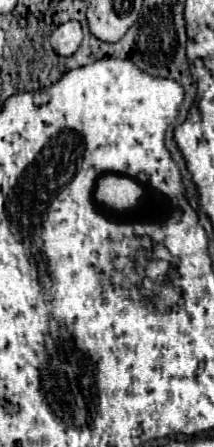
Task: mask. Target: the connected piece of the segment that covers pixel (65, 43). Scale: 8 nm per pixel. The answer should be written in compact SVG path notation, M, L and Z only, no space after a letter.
M72 19L72 21L66 21L66 23L58 25L52 31L50 43L52 43L52 49L58 55L62 55L62 57L72 55L82 43L82 27L80 27L80 23Z

